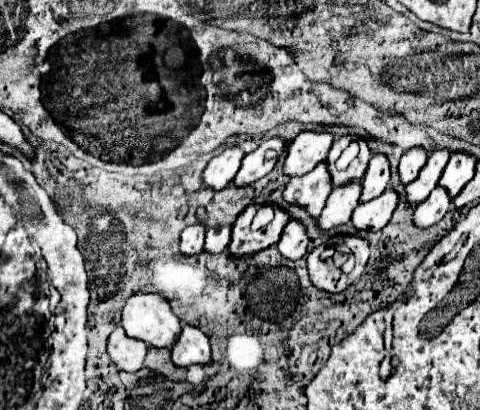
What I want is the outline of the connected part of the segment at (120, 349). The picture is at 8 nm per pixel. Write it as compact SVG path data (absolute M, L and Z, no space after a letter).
M115 325L113 333L107 339L107 353L117 365L117 369L123 371L137 371L143 367L143 359L147 355L147 345L143 341L131 341L131 337L121 329L121 325Z

